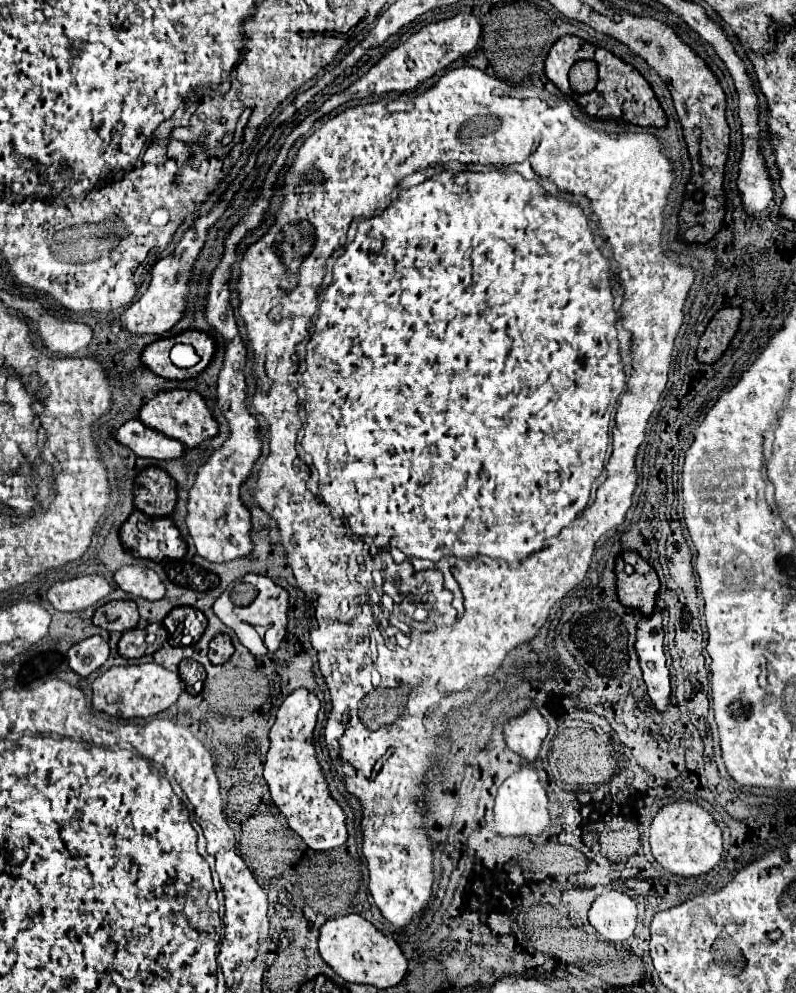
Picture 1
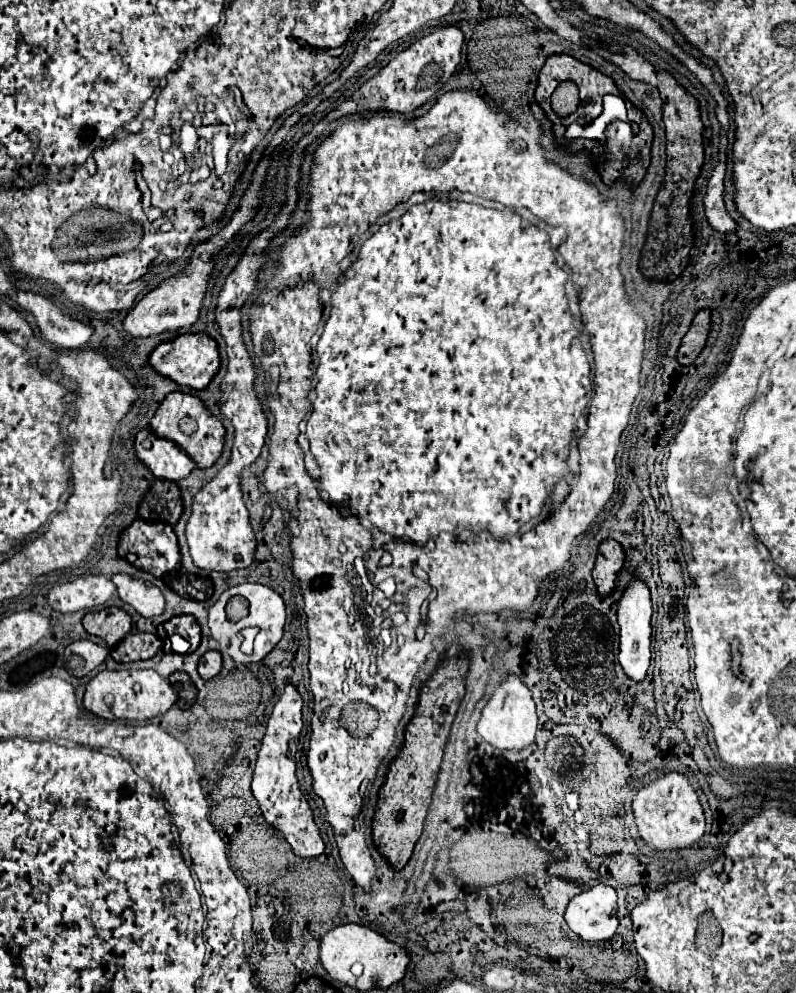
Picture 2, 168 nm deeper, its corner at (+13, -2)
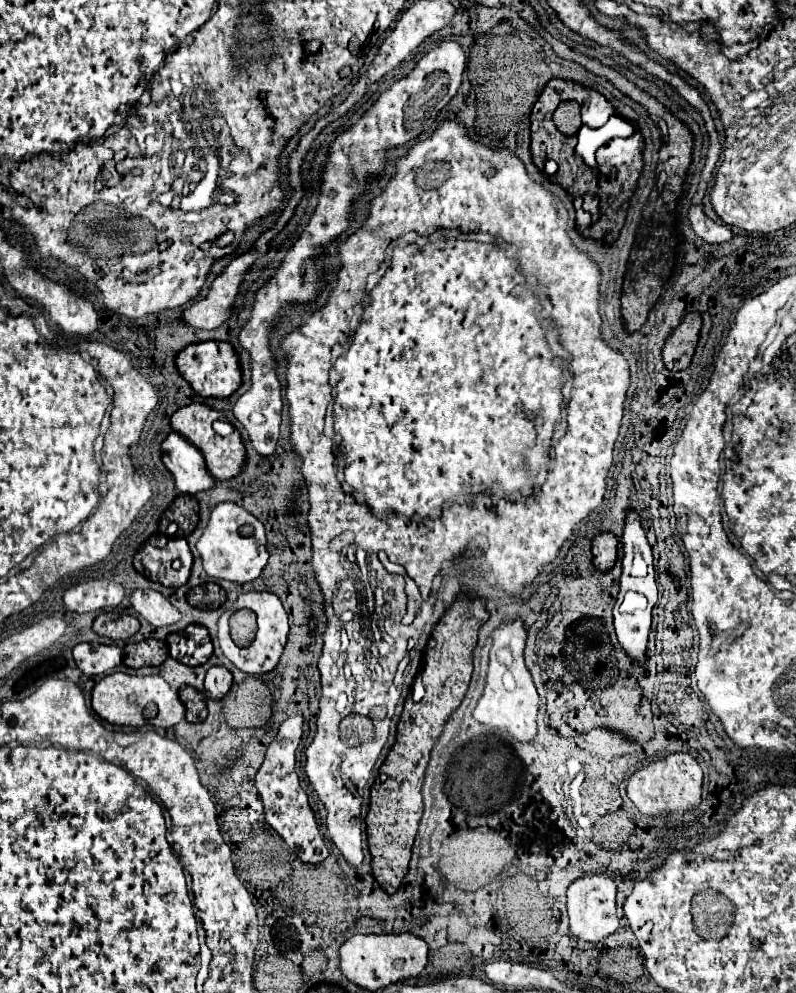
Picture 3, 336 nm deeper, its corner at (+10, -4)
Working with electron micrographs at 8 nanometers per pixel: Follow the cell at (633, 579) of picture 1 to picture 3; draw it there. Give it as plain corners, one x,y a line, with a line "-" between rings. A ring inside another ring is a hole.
602,533
592,541
594,567
602,573
610,571
618,559
618,539
612,533

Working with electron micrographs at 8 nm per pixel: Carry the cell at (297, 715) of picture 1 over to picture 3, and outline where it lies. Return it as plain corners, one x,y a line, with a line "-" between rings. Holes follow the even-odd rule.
302,713
290,715
278,729
278,735
266,749
266,757
262,767
256,773
256,789
260,793
260,799
264,803
264,815
268,825
288,843
288,847
300,857
304,863
320,863
328,857
328,849
324,845
324,839
318,831
314,813
308,805
308,797
300,787
300,779
294,771
294,755
298,749
298,743
302,739
302,725
304,717

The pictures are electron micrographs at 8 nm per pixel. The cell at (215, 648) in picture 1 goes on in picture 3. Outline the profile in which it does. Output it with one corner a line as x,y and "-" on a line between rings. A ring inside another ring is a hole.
210,667
204,681
204,691
210,699
222,699
232,685
232,673
226,667

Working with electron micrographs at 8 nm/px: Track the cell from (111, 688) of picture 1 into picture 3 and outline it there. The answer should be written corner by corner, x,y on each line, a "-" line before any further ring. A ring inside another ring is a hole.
112,673
106,675
102,681
96,683
92,691
92,709
94,713
108,721
112,725
130,725
130,727
142,727
142,725
154,725
154,727
174,727
184,719
184,703
180,701
178,693
160,677
160,675
128,675
128,673
-
148,703
158,705
158,715
152,719
144,717
144,709

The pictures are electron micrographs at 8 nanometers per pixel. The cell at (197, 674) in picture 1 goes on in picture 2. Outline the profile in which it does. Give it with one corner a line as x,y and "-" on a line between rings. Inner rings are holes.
173,673
169,677
169,681
177,687
177,695
179,695
177,705
181,709
191,709
193,703
195,703
195,699
197,699
197,689
195,689
193,681
189,679
189,675
187,673

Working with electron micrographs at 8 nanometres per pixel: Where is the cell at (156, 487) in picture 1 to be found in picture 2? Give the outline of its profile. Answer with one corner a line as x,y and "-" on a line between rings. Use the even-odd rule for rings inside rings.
157,479
151,487
151,491
145,495
139,515
145,521
159,521
167,525
175,525
183,513
183,501
181,501
181,491
179,485
171,481
161,481

